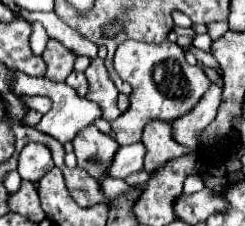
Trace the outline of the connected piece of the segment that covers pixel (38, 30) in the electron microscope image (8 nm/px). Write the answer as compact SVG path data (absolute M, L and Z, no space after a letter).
M32 23L32 35L30 35L30 47L34 51L34 55L42 55L42 51L46 49L48 43L48 33L40 23Z

